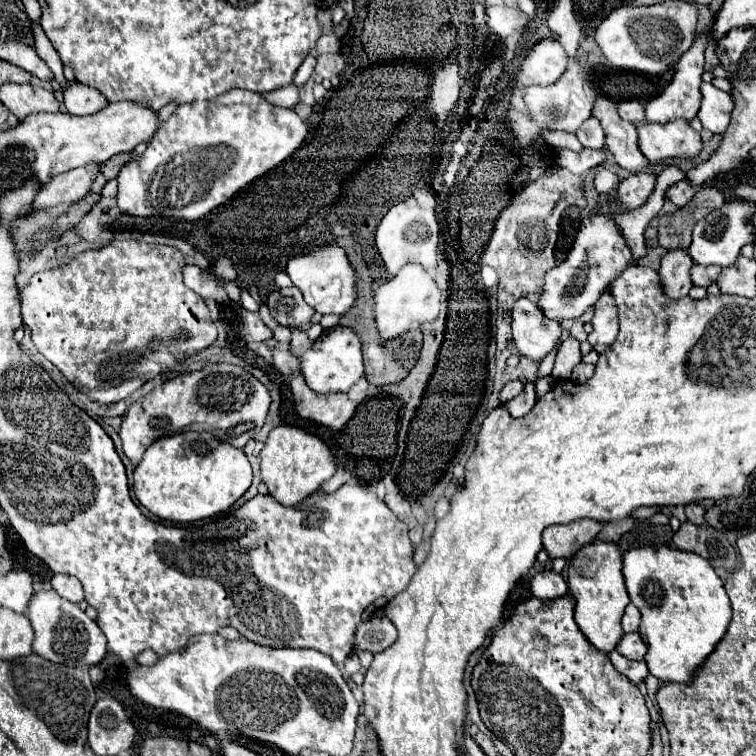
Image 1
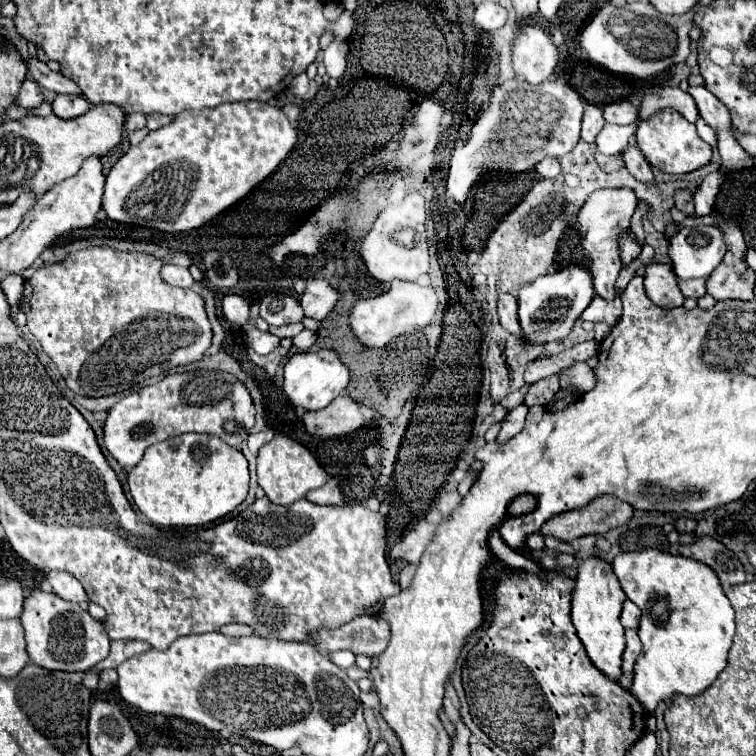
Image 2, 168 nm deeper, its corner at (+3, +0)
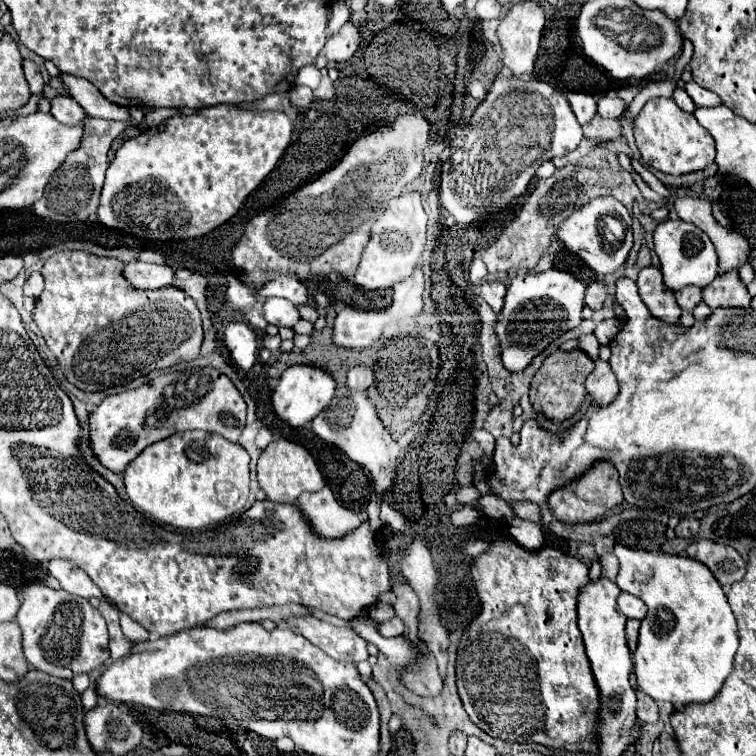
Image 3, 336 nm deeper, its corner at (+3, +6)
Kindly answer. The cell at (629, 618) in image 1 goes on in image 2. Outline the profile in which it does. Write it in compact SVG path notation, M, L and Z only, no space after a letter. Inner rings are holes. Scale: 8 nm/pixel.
M624 601L624 609L622 609L622 615L620 615L620 621L624 625L624 629L636 629L638 627L638 621L642 617L642 611L632 603L632 601Z

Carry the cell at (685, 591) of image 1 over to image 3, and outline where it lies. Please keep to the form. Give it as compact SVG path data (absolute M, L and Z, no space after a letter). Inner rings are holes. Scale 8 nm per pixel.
M616 545L614 553L620 559L616 585L622 591L640 597L648 605L648 615L640 627L638 649L634 651L634 673L638 679L638 687L654 701L670 701L674 705L712 701L712 697L716 697L716 693L720 691L724 679L732 673L734 655L738 649L736 619L720 583L714 581L706 565L700 565L690 557L634 551L624 545Z

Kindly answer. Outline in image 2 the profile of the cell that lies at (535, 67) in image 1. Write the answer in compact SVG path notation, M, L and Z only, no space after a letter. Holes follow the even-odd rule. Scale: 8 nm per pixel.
M524 27L512 47L515 79L540 85L558 63L558 49L540 27Z

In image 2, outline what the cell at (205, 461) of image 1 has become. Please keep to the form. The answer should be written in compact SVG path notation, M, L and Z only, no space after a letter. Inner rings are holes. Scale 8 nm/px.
M184 433L148 447L142 461L128 473L128 487L134 504L148 517L150 523L159 527L206 525L232 513L246 499L248 481L250 475L246 457L238 449L224 443L220 437L206 433Z

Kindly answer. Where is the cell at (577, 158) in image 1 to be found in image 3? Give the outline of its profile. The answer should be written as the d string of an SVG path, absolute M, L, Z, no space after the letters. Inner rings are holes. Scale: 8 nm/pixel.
M676 89L672 97L674 97L674 101L676 101L676 105L678 105L680 109L684 109L684 111L688 111L688 113L694 113L694 111L696 111L694 101L688 97L688 93L686 93L684 89Z

